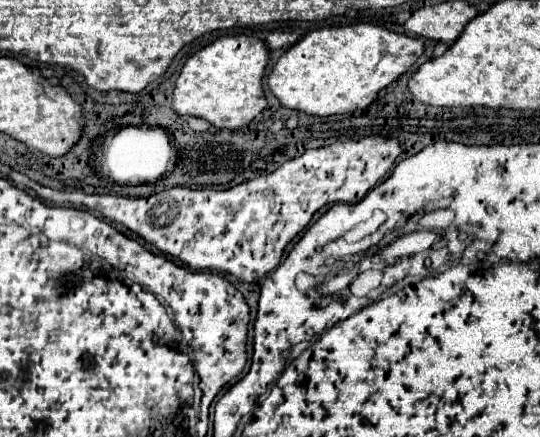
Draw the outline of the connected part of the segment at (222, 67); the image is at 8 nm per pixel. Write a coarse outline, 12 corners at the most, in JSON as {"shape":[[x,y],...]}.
{"shape":[[221,36],[187,58],[173,110],[215,128],[267,106],[263,40]]}

